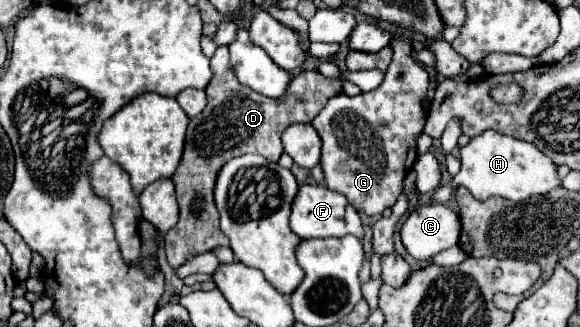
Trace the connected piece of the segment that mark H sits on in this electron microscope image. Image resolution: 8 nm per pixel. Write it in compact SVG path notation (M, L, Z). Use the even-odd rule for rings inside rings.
M485 130L477 138L471 138L467 146L459 148L461 170L452 180L435 190L433 200L447 202L457 186L465 186L477 200L487 200L491 196L501 196L513 202L527 200L531 196L545 194L559 186L555 164L541 154L533 144L517 140L513 136L503 136L495 130Z

